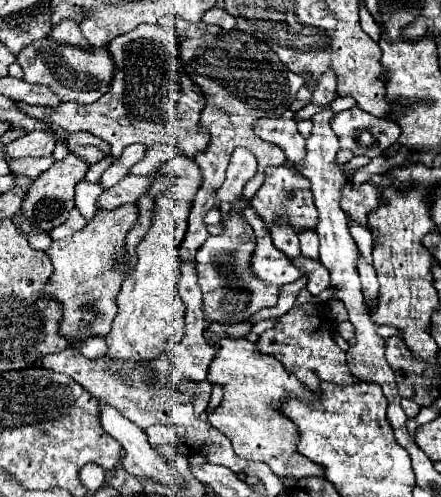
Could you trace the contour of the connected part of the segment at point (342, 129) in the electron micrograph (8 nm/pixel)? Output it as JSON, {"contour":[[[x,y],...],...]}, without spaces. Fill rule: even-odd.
{"contour":[[[358,106],[336,114],[336,116],[332,118],[332,130],[334,130],[336,136],[340,138],[340,148],[352,150],[354,156],[366,154],[366,156],[370,156],[370,158],[382,156],[382,154],[384,154],[392,144],[396,144],[396,140],[400,138],[400,126],[398,126],[396,122],[386,120],[386,118],[376,118],[376,116],[360,110]]]}

